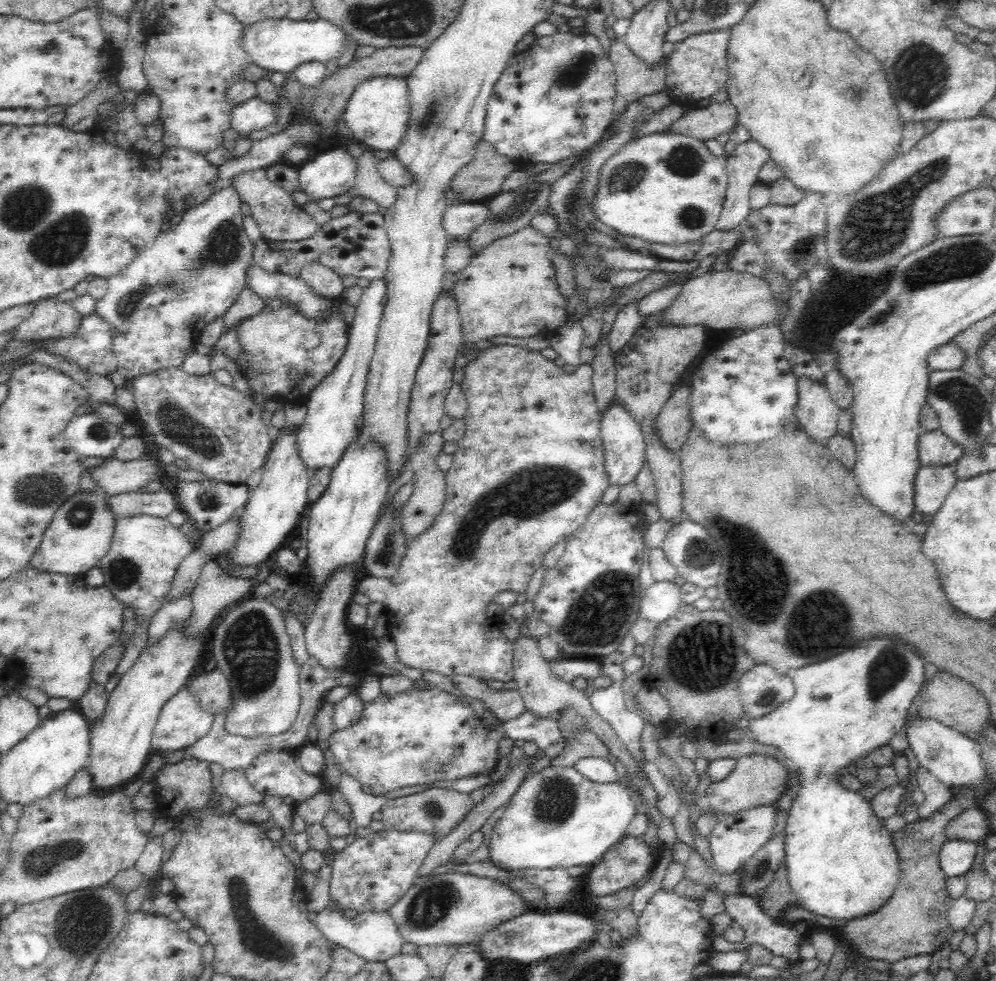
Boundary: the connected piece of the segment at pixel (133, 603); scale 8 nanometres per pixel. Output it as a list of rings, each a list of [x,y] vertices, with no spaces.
[[[141,514],[116,520],[112,546],[108,554],[100,560],[98,567],[104,574],[106,587],[122,603],[134,610],[137,624],[133,639],[123,652],[111,682],[105,686],[106,695],[109,696],[116,689],[122,676],[139,658],[141,648],[147,639],[147,626],[151,616],[154,616],[154,613],[166,602],[180,562],[192,551],[188,536],[178,527],[174,527],[167,518]]]

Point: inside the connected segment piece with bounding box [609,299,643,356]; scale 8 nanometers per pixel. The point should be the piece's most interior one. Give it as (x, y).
(628, 318)

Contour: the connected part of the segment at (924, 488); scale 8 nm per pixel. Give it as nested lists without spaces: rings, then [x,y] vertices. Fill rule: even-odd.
[[[955,464],[920,465],[914,476],[913,505],[916,511],[934,514],[959,480]]]

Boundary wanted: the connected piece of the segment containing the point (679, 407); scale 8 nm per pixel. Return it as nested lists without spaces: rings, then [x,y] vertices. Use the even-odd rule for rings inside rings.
[[[678,386],[662,406],[656,420],[656,431],[670,451],[678,452],[686,444],[691,430],[687,396],[689,386]]]

